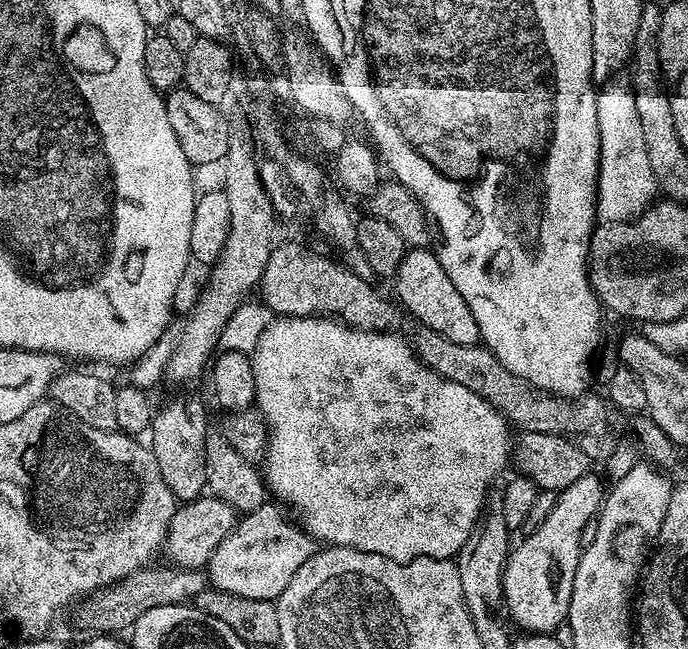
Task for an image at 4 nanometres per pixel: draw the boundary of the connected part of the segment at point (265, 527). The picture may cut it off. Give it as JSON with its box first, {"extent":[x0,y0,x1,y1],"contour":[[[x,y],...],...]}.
{"extent":[207,502,314,601],"contour":[[[266,502],[258,510],[247,513],[207,562],[211,587],[242,598],[275,601],[286,590],[290,578],[294,578],[298,566],[314,551],[313,537],[295,519],[288,520],[287,514],[276,502]]]}

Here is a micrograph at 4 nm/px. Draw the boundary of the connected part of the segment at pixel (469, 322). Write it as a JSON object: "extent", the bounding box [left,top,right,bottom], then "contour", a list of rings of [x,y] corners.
{"extent":[395,250,480,345],"contour":[[[408,250],[400,262],[400,267],[395,269],[396,292],[400,300],[425,324],[425,329],[437,332],[455,344],[475,345],[480,340],[480,331],[454,282],[440,265],[439,255],[435,251]]]}

